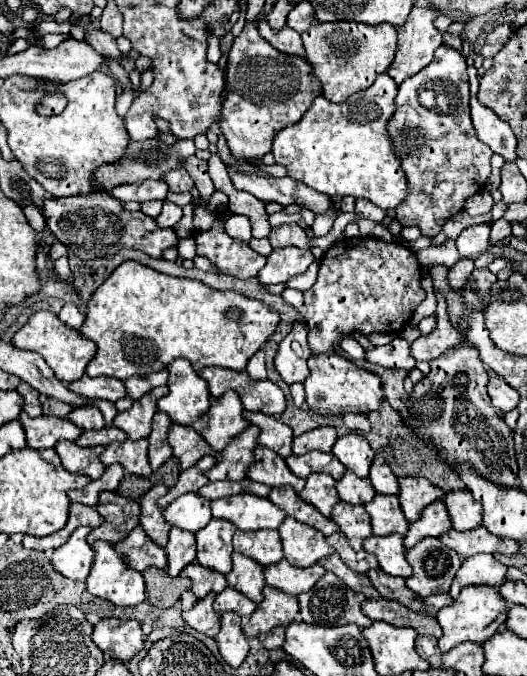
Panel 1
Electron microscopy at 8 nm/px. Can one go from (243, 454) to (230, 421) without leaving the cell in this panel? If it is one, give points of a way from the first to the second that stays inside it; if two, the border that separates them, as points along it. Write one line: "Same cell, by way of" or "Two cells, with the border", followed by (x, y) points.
Two cells, with the border (221, 452), (230, 442), (234, 441), (236, 436), (242, 434), (251, 425)

